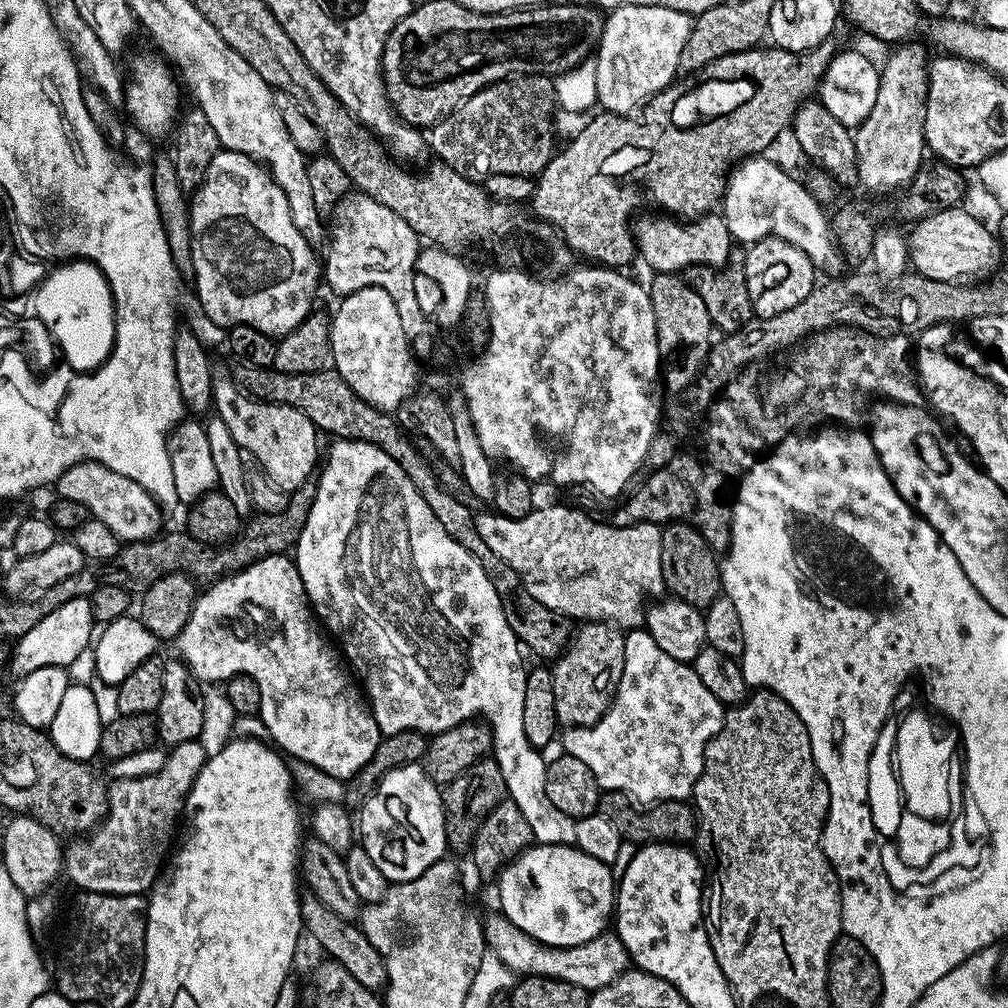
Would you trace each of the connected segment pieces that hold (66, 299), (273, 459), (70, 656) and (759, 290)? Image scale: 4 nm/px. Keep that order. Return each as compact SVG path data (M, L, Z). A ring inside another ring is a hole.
M67 257L60 272L54 272L56 276L42 286L38 296L38 318L42 324L48 322L46 330L56 330L60 338L65 373L74 378L85 376L110 362L110 355L114 354L119 333L119 305L114 303L114 294L108 291L107 283L99 282L92 288L92 279L97 279L98 272L89 260ZM80 323L88 324L88 332L66 330L76 328Z
M231 378L213 379L212 403L215 415L220 416L222 422L226 422L226 430L234 434L234 442L238 442L241 450L261 464L257 465L276 487L291 494L309 483L311 476L308 475L312 471L313 475L318 468L318 429L312 425L310 418L306 418L306 414L302 414L302 410L281 404L263 404L261 400L251 399L236 387Z
M89 597L74 598L74 602L66 602L66 606L58 606L54 614L46 614L38 626L34 626L26 634L22 634L11 645L10 668L22 678L26 673L38 670L42 666L57 664L59 668L67 669L88 648L92 640L94 619L91 612Z
M767 236L758 242L747 245L743 253L746 290L750 294L752 311L757 317L782 314L798 306L817 287L818 269L810 257L798 246L786 242L777 236Z

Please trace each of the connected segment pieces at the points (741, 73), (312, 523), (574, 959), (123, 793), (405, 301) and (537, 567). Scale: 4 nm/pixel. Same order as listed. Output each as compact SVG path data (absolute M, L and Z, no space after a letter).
M832 38L823 40L821 44L805 52L787 52L785 48L777 48L775 46L767 46L768 48L757 46L738 54L726 54L700 69L698 75L693 79L697 80L693 82L692 88L686 89L685 92L675 92L675 87L669 86L663 92L659 92L657 96L651 96L636 115L599 114L600 116L594 117L565 148L563 145L553 155L552 161L546 165L543 172L540 173L536 180L536 191L533 192L530 201L531 207L536 207L537 214L535 213L535 215L541 221L547 222L553 228L559 230L562 233L564 243L572 249L577 257L585 256L588 259L585 261L591 262L596 266L615 268L617 270L627 269L627 264L632 259L635 261L638 256L634 235L634 217L641 211L641 209L639 210L640 204L657 204L660 207L657 209L663 210L676 218L695 218L711 213L713 211L712 203L715 200L717 203L724 195L724 185L730 172L730 166L747 157L767 153L769 151L767 148L783 132L787 133L791 129L792 119L795 118L796 111L800 109L801 104L805 103L819 89L820 79L823 78L824 72L830 66L832 57L838 51L838 45L834 41L835 39Z
M336 438L331 443L328 461L323 461L318 472L320 480L315 481L316 497L306 526L302 526L294 559L313 613L334 640L336 635L335 643L358 677L381 733L435 734L479 718L492 729L492 752L502 770L507 799L513 800L530 822L533 841L575 845L576 821L546 798L548 765L526 742L522 701L526 699L528 674L520 657L522 645L502 614L486 570L466 546L446 534L442 522L426 506L426 498L418 494L414 482L390 454L361 440Z
M495 914L483 921L484 943L487 951L504 963L517 977L545 976L558 978L562 982L570 982L574 986L582 986L595 990L612 984L623 972L629 971L630 961L626 946L617 938L615 931L605 930L598 938L590 938L590 942L582 942L582 946L569 948L551 948L548 944L540 944L530 938L514 922L507 920L503 914Z
M200 740L182 742L171 749L164 765L149 776L113 779L108 784L108 812L103 820L91 835L73 839L69 843L72 845L62 852L63 871L80 890L134 896L151 889L169 859L172 835L176 823L181 823L184 800L204 765L206 751L202 745Z
M353 190L336 203L336 209L330 217L330 231L326 236L328 254L322 260L322 280L332 292L337 292L337 297L349 296L363 288L381 288L390 294L394 306L398 310L398 318L404 327L404 334L411 337L426 325L425 309L418 302L414 278L416 277L416 260L422 251L422 240L415 230L411 228L394 210L382 206L382 202L374 202L366 193Z
M556 504L553 508L537 507L529 516L523 516L517 520L507 520L505 516L497 514L495 511L479 513L476 516L476 533L490 546L490 550L495 556L500 556L502 562L506 562L520 575L520 580L524 583L526 589L536 601L550 610L554 610L562 617L571 618L576 622L607 622L621 630L636 630L645 623L646 603L644 604L644 595L647 592L665 591L664 579L662 578L662 538L660 537L662 528L658 524L635 524L632 528L616 528L612 523L595 520L592 516L587 516L584 512L579 512L576 508L563 508Z

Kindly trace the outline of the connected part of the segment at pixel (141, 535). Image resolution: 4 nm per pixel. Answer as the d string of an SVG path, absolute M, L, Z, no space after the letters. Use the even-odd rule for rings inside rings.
M83 460L81 464L70 466L56 480L55 495L62 500L79 502L86 506L89 517L108 526L121 542L151 540L161 531L161 505L156 503L148 491L126 474L118 474L93 460Z

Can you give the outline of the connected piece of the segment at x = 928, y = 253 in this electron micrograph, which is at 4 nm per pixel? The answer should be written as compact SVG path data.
M937 207L936 212L929 211L917 219L912 228L916 229L907 233L911 267L926 278L968 282L976 277L988 278L995 273L992 271L1000 260L1001 241L993 229L991 232L974 213L962 207Z

